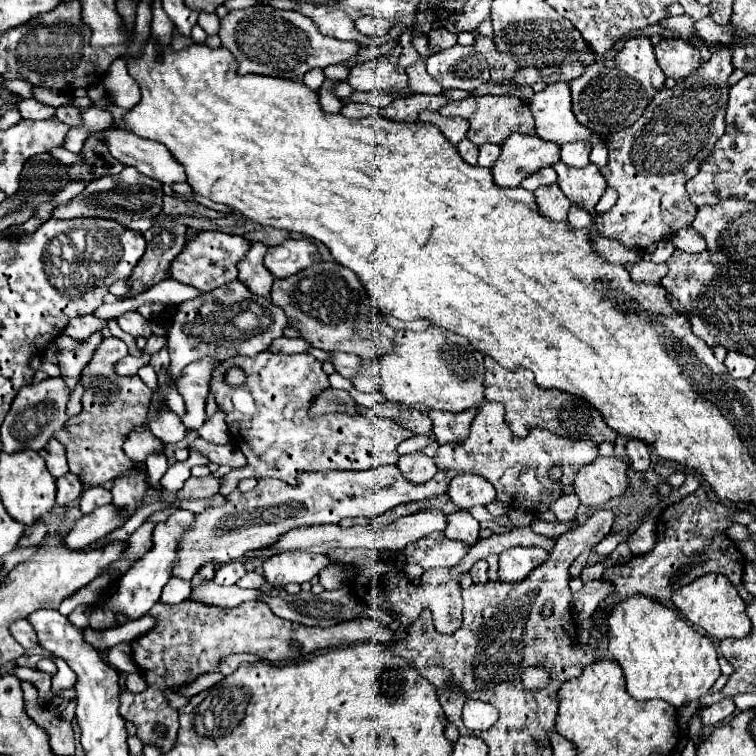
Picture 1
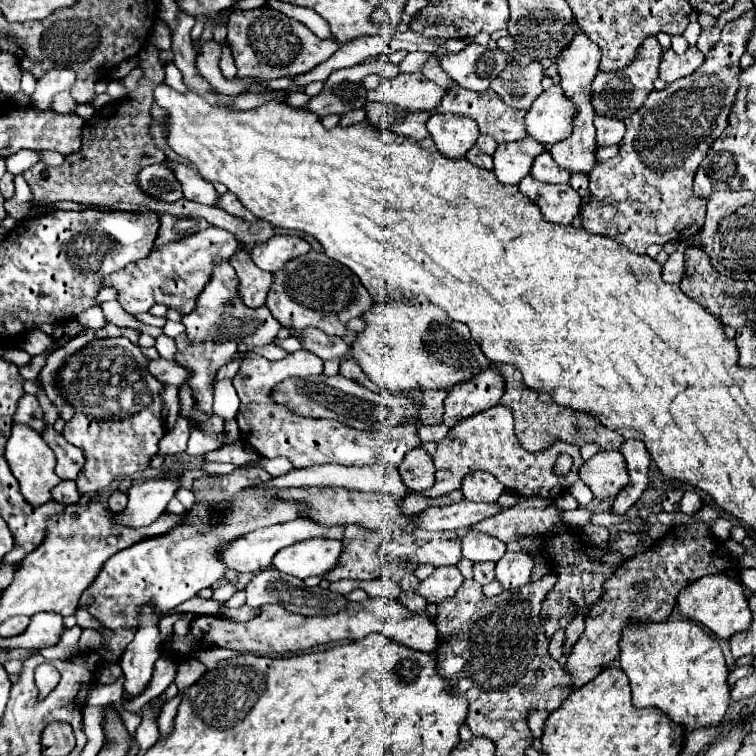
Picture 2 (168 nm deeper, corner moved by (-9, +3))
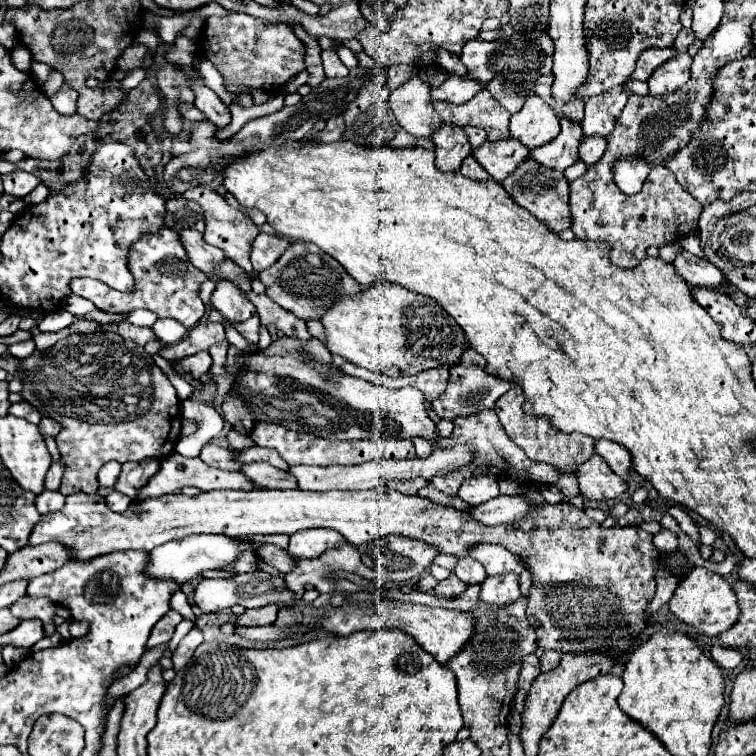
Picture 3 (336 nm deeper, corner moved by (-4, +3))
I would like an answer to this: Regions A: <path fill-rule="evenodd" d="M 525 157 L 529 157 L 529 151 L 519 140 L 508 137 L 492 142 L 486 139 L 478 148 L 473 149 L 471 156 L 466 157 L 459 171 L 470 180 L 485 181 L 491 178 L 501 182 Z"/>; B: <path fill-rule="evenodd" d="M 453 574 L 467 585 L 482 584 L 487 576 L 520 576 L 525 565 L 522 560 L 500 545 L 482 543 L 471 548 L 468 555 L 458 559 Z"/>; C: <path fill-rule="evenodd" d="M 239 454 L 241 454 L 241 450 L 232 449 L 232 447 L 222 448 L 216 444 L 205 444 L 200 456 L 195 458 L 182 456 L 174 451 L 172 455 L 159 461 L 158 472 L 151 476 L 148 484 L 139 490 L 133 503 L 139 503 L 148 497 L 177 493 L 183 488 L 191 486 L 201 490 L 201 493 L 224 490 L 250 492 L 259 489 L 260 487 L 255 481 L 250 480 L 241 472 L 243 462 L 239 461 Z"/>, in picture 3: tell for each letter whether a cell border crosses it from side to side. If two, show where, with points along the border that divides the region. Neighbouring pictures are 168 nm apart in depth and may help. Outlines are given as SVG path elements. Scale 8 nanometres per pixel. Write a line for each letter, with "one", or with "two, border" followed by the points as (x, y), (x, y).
A: two, border (471, 156), (480, 166), (490, 177)
B: two, border (468, 555), (473, 557), (483, 567), (487, 575)
C: two, border (199, 456), (206, 464), (212, 467), (240, 471)

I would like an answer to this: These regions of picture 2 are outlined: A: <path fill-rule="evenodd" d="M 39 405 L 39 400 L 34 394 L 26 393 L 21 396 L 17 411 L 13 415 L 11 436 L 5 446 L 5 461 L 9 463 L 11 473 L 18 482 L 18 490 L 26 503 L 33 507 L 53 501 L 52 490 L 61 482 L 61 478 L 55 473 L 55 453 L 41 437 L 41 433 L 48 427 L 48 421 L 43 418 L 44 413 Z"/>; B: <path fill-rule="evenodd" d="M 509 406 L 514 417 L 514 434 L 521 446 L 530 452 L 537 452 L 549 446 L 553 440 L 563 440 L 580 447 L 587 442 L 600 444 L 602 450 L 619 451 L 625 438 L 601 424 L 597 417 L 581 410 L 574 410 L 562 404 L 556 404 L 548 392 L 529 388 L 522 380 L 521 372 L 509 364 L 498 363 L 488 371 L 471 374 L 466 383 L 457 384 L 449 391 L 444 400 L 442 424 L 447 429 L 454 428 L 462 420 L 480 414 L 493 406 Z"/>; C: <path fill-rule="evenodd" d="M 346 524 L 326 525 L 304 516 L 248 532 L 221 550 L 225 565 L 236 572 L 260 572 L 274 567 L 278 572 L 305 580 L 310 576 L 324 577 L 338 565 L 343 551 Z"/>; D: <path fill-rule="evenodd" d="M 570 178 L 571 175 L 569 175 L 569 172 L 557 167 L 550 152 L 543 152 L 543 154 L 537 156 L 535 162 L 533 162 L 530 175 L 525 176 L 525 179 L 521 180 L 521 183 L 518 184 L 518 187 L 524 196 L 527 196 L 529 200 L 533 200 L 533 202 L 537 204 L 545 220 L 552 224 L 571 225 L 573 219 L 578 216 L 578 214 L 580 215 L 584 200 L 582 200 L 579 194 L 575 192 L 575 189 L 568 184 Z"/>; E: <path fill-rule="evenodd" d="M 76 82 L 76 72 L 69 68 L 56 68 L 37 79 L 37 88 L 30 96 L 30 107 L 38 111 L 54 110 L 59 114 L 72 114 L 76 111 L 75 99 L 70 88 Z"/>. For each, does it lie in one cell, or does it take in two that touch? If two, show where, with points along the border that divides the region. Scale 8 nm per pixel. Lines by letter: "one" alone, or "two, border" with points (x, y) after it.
A: two, border (14, 424), (27, 424), (40, 433)
B: two, border (495, 365), (497, 373), (504, 383), (502, 394), (498, 399), (499, 403)
C: two, border (340, 542), (326, 538), (311, 538), (297, 542), (283, 547), (272, 558), (271, 566)
D: two, border (530, 175), (534, 179), (548, 183), (567, 183)
E: two, border (69, 91), (64, 90), (57, 94), (50, 103), (50, 108)

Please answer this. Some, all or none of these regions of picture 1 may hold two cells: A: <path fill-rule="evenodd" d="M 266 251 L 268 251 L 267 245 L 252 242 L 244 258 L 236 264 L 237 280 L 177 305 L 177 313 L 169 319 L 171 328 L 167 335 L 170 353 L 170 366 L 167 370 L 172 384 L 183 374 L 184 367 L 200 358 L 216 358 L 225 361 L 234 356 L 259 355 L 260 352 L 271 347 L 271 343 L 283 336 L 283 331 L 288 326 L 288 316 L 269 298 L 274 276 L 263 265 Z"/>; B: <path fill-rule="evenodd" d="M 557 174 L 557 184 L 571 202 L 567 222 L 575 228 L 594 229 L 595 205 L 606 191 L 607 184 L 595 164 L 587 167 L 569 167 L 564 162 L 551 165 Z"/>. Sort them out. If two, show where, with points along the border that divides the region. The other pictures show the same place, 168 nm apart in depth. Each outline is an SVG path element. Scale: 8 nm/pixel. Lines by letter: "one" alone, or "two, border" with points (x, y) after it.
A: two, border (236, 280), (239, 280), (253, 294), (259, 294), (268, 298)
B: two, border (571, 204), (575, 203), (582, 206), (593, 217)

